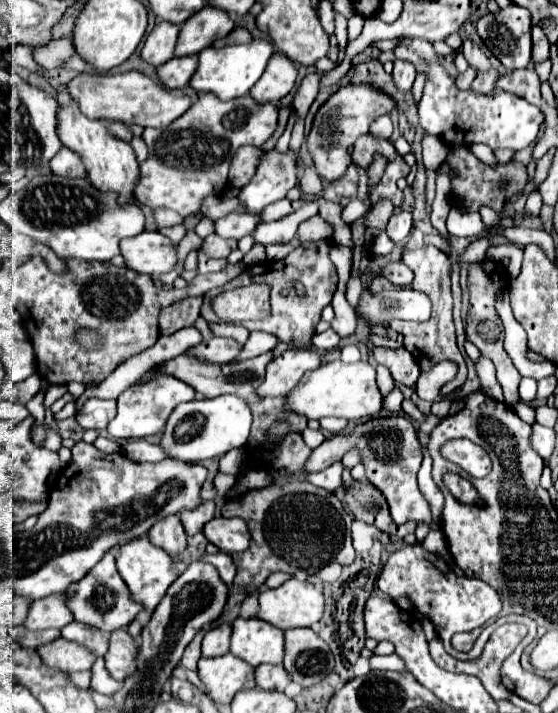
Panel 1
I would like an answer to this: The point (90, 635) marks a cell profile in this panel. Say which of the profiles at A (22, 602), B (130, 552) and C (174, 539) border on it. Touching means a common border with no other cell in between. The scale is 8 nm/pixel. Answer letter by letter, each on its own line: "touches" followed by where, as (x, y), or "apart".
A: apart
B: apart
C: apart

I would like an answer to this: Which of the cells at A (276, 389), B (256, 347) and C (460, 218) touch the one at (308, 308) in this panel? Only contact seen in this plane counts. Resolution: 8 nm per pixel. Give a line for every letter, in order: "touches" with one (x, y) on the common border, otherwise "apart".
A: touches (303, 347)
B: touches (265, 332)
C: apart

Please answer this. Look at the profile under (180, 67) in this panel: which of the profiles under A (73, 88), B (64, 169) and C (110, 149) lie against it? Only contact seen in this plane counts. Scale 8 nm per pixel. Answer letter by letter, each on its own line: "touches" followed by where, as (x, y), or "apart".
A: touches (167, 87)
B: apart
C: apart

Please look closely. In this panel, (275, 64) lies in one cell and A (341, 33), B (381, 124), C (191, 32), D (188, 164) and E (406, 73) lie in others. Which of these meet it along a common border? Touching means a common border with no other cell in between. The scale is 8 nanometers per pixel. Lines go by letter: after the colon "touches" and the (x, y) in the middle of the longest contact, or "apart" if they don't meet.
A: apart
B: apart
C: apart
D: touches (259, 102)
E: apart

